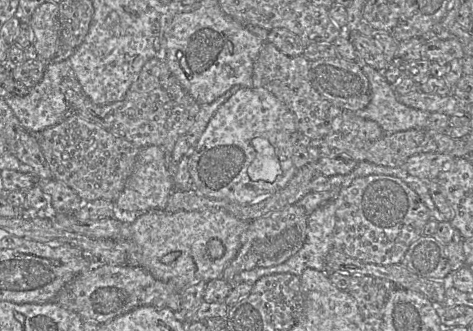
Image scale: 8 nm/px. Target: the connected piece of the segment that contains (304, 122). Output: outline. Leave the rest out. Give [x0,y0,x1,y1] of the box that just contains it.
[252,42,343,140]

